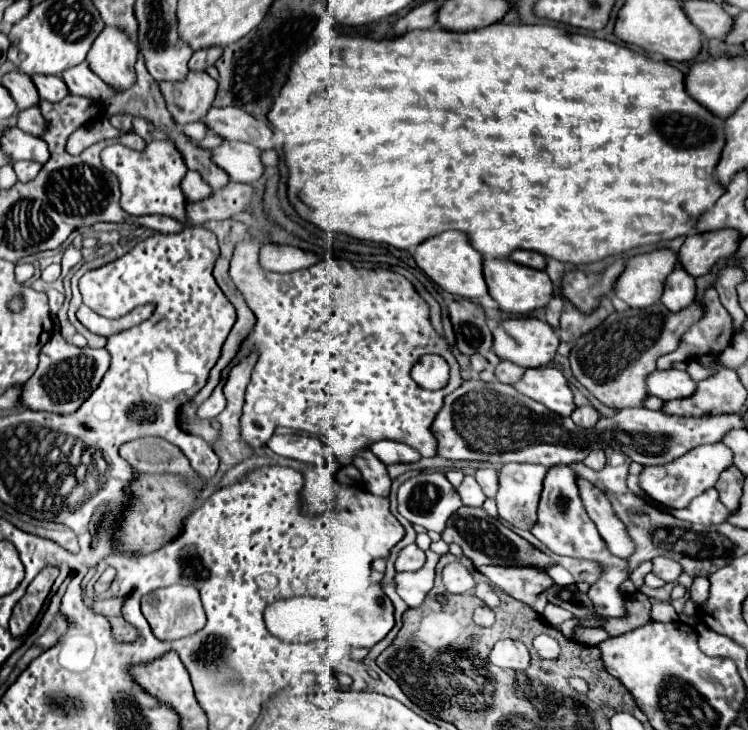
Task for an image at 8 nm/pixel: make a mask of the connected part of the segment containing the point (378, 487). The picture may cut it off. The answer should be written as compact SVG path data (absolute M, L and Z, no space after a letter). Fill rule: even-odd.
M370 450L360 452L354 458L354 466L360 470L360 474L366 482L366 488L372 490L372 494L376 494L376 496L388 496L390 494L392 480L388 476L388 470Z

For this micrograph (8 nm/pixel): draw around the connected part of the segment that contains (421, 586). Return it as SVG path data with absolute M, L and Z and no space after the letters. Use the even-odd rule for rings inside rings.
M426 550L428 560L424 564L422 570L418 572L406 572L406 574L396 574L396 592L400 594L400 598L410 606L416 608L424 602L424 596L428 596L428 592L434 586L434 578L436 578L436 564L440 560L440 556L432 550Z

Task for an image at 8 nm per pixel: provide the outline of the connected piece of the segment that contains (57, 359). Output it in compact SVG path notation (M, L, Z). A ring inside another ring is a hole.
M54 332L52 338L40 350L38 370L28 382L24 382L24 394L20 396L20 406L30 410L54 412L54 414L72 414L82 402L98 388L104 372L110 368L110 354L104 348L78 348L62 338L60 332Z

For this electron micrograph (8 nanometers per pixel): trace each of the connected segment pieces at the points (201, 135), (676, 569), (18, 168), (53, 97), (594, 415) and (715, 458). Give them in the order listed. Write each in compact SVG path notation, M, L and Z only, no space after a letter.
M204 122L186 124L186 126L184 126L184 134L186 134L188 138L192 138L194 142L200 142L200 140L206 138L206 134L208 134L208 126L206 126Z
M658 556L658 558L652 560L652 564L654 564L652 572L654 572L656 576L660 576L662 580L666 580L666 582L672 582L672 580L676 580L676 578L682 574L682 566L680 566L678 562L670 560L670 558Z
M16 162L14 164L14 172L18 176L20 182L30 182L32 178L36 178L36 174L40 172L40 164L38 162Z
M36 74L32 76L32 82L38 90L40 100L48 100L48 102L60 102L64 96L68 96L68 88L62 82L60 76L42 76Z
M584 406L584 408L576 408L572 412L572 420L576 422L576 426L584 426L584 428L592 428L596 426L600 414L592 408L592 406Z
M724 444L700 446L690 450L688 454L676 458L676 462L668 462L664 466L644 466L640 472L640 488L648 494L650 500L658 502L664 508L684 508L692 502L692 498L704 494L708 488L714 488L720 472L732 464L732 452Z

